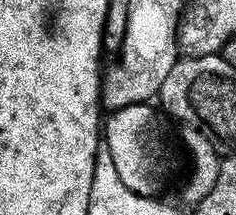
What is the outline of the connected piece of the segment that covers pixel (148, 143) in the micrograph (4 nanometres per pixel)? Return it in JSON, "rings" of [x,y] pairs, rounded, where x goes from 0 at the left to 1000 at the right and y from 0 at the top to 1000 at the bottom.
{"rings":[[[648,484],[547,488],[521,507],[470,521],[466,549],[441,563],[441,684],[475,721],[475,758],[492,777],[492,814],[568,898],[597,916],[653,916],[703,823],[703,637],[686,623],[686,581],[653,530]]]}

